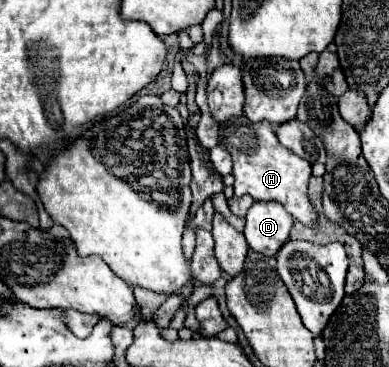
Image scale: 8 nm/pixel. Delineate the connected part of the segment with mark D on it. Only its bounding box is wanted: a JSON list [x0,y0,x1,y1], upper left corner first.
[245,201,293,257]

